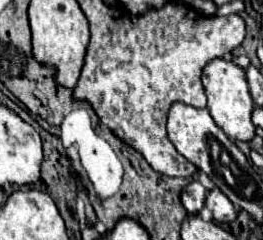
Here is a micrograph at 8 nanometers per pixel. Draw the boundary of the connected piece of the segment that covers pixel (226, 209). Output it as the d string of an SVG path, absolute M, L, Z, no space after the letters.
M214 188L208 192L206 208L210 208L216 222L234 222L238 218L236 206L228 200L228 196L220 188Z

